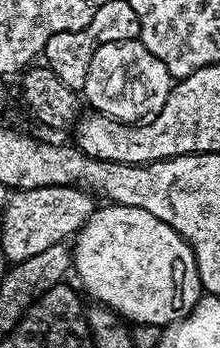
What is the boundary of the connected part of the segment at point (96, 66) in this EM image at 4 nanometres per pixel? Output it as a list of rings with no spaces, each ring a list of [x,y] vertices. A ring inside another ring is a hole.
[[[138,39],[101,45],[89,61],[89,73],[82,94],[94,110],[121,123],[138,123],[160,111],[169,97],[173,80],[171,74]]]

